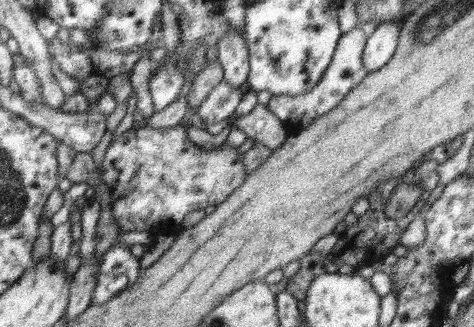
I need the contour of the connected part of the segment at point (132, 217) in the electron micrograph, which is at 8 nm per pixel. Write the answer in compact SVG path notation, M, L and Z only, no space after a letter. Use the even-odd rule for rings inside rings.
M145 126L138 130L130 129L116 140L112 140L104 156L102 182L112 191L112 216L118 224L118 232L158 232L158 234L178 235L184 229L182 220L188 212L207 206L217 206L226 200L242 182L247 174L244 170L244 154L223 142L217 148L207 150L201 144L192 143L185 137L184 126L154 129Z

